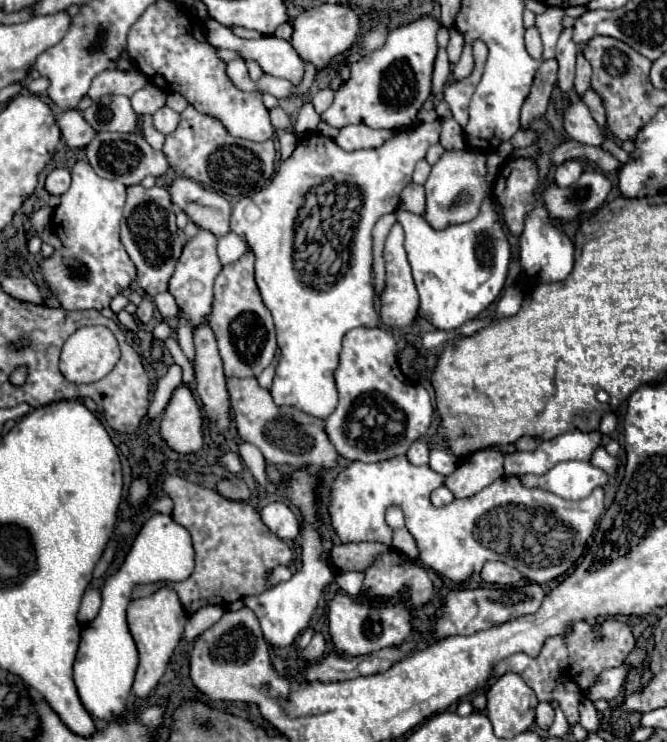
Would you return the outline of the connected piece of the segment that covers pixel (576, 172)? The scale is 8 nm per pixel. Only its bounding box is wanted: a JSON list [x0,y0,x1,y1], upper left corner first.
[555,159,583,187]

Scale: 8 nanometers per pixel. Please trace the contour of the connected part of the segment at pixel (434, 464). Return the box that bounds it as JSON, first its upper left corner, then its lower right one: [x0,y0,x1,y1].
[429,449,459,475]

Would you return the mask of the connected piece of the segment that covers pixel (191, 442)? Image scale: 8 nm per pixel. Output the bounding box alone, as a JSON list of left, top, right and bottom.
[161,385,203,455]

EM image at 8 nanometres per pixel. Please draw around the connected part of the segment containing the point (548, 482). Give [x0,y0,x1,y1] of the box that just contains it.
[521,461,607,499]

